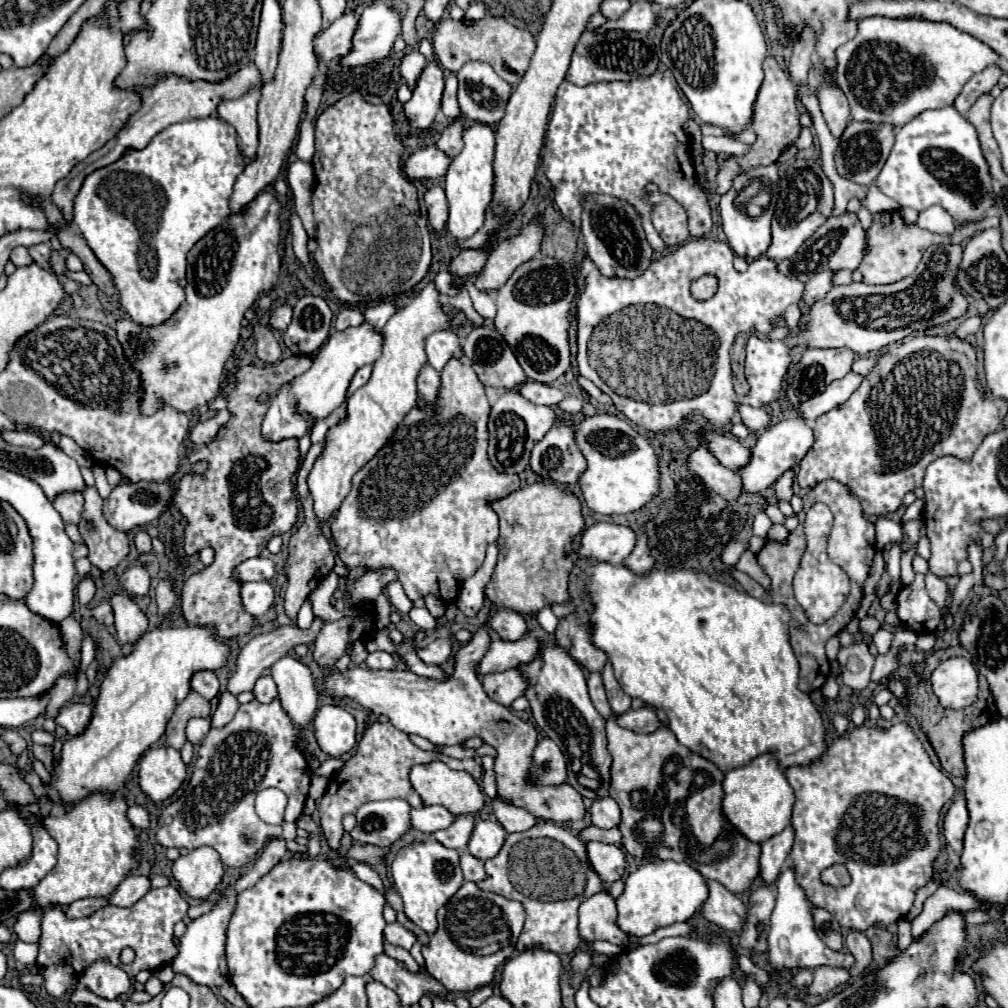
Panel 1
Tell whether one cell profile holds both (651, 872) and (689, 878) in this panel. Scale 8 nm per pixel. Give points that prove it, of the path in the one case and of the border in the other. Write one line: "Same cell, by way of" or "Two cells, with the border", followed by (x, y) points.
Same cell, by way of (673, 877)

